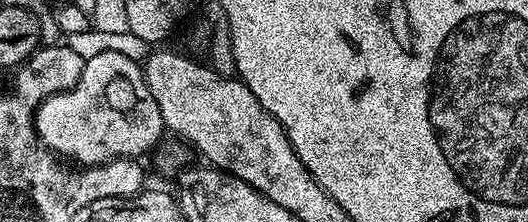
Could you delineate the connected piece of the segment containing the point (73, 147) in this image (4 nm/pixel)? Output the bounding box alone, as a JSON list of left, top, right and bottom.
[35,53,166,165]

